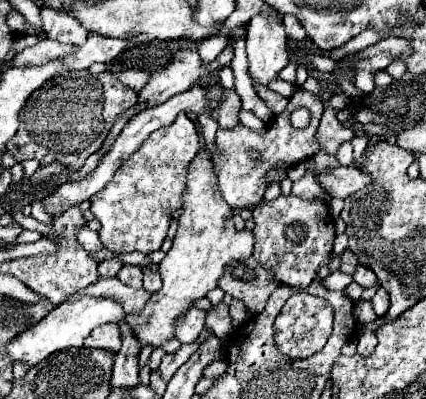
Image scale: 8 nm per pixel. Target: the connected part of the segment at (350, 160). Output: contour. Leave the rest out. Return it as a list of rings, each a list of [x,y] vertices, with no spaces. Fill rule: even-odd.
[[[344,143],[340,149],[338,149],[338,163],[340,165],[344,165],[344,167],[348,167],[348,165],[354,165],[354,157],[352,157],[352,143]]]

